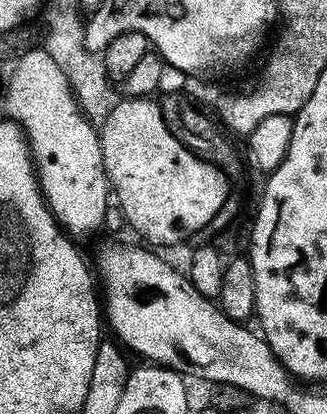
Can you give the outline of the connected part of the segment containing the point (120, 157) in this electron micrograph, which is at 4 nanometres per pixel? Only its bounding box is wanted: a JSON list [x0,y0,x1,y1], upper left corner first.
[100,99,227,246]

